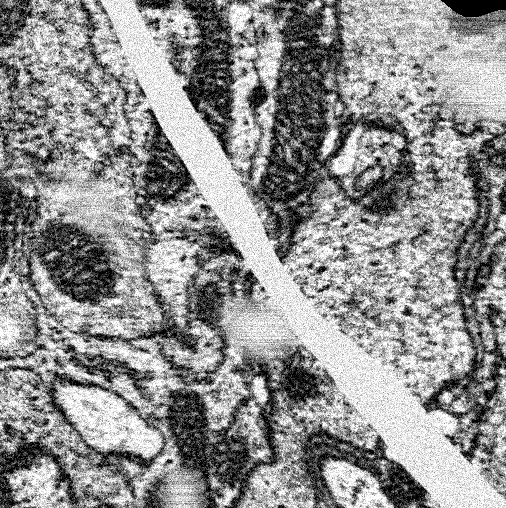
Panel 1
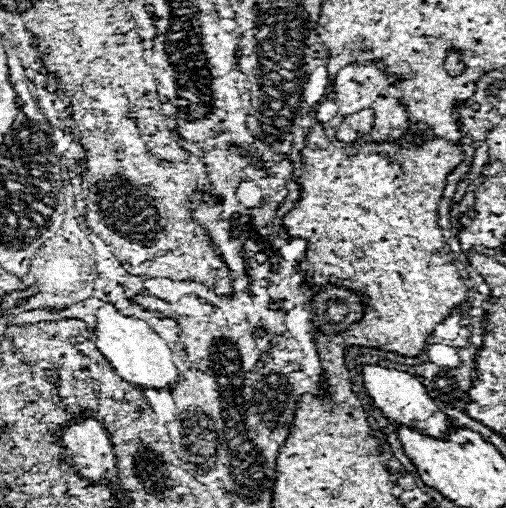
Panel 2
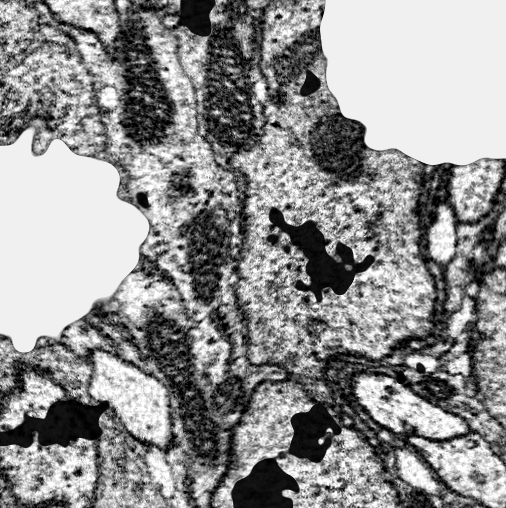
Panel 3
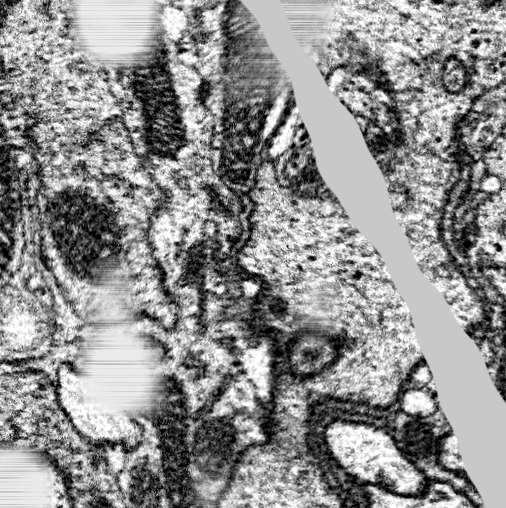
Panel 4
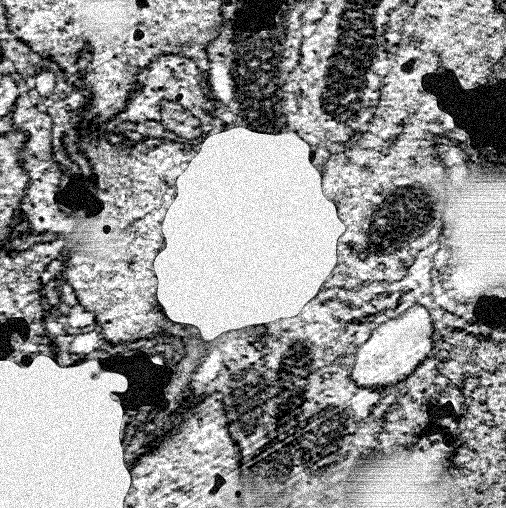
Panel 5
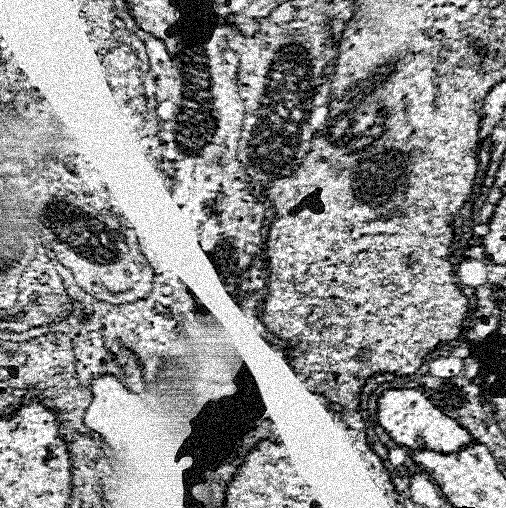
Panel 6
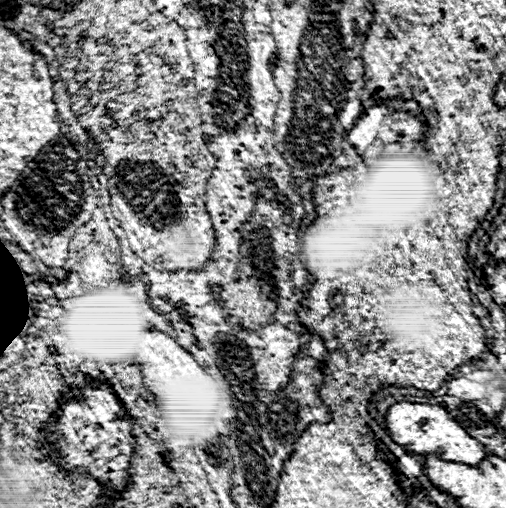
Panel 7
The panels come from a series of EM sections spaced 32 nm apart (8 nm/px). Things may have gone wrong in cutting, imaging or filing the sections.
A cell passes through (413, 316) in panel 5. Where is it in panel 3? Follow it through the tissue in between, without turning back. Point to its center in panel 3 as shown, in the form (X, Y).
(142, 402)

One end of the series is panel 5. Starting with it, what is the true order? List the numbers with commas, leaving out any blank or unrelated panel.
5, 2, 4, 1, 7, 6, 3

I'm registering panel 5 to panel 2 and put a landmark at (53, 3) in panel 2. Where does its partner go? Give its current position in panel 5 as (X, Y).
(488, 12)

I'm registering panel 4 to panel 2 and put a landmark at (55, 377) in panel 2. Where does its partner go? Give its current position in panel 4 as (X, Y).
(14, 428)

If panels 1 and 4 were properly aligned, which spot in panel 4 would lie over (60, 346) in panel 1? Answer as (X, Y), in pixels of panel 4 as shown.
(70, 338)

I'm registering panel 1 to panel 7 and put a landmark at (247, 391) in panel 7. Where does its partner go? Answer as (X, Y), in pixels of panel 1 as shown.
(195, 436)

